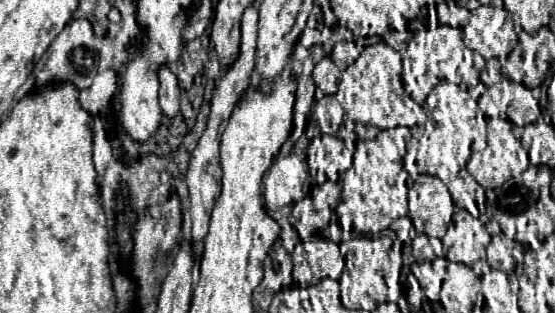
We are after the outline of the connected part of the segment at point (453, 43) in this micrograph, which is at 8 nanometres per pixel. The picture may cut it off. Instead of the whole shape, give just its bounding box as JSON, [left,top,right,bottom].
[403,25,486,105]

